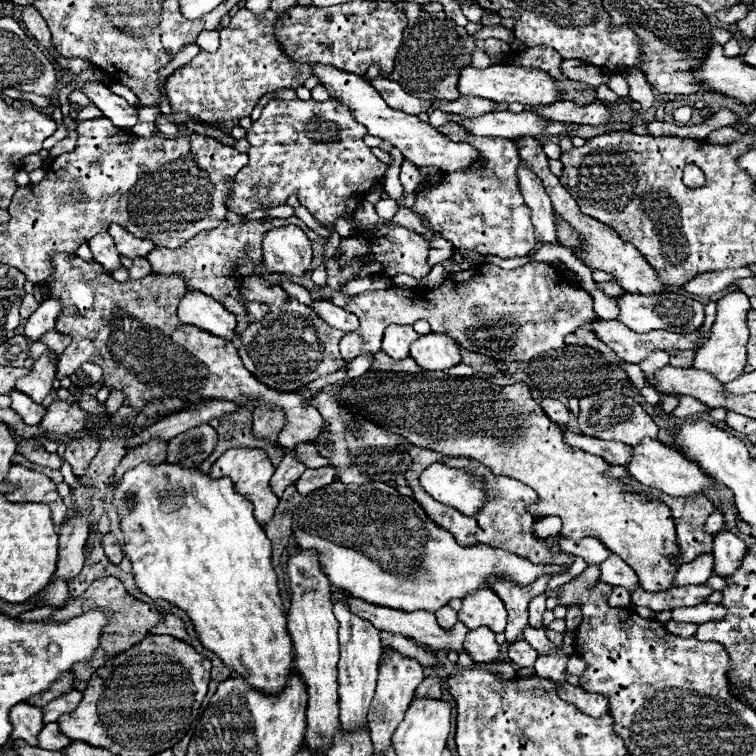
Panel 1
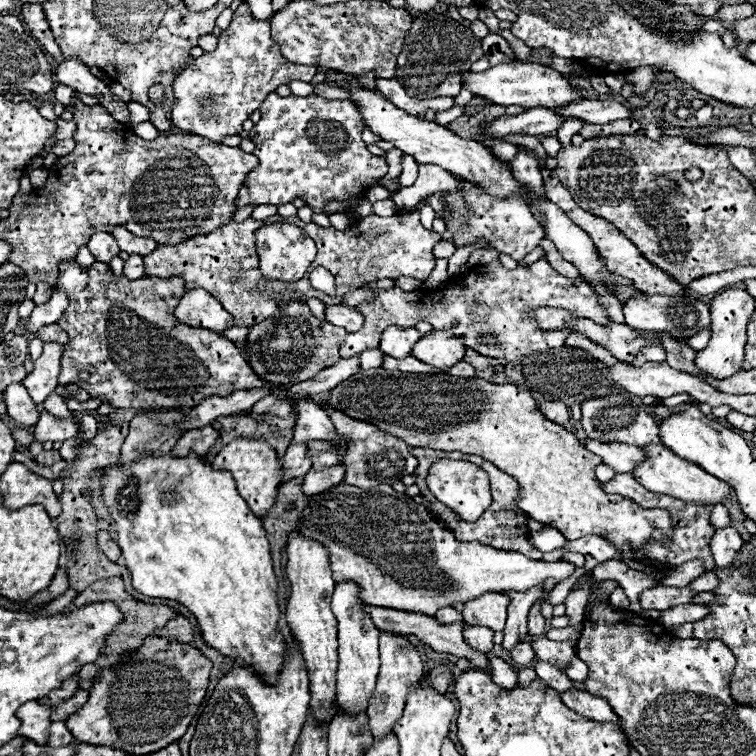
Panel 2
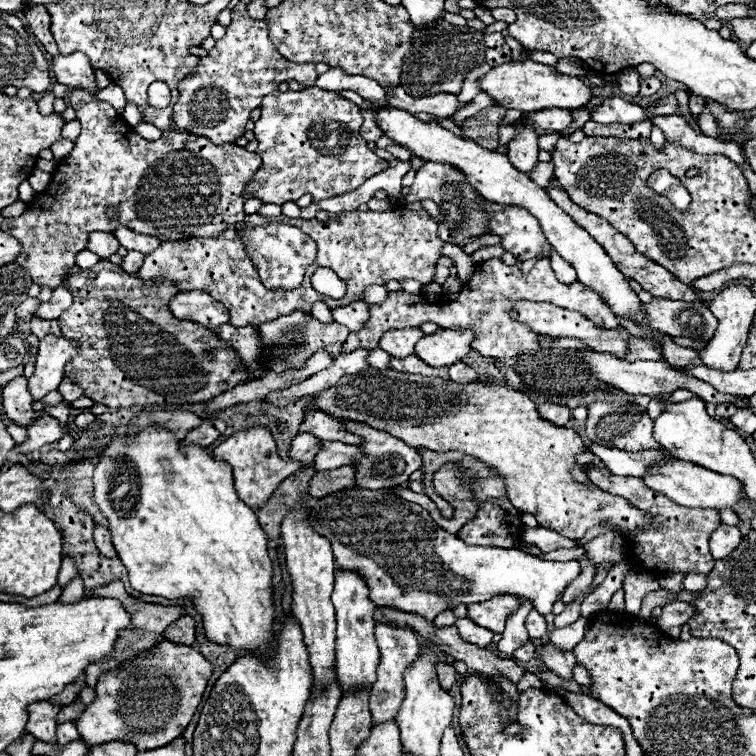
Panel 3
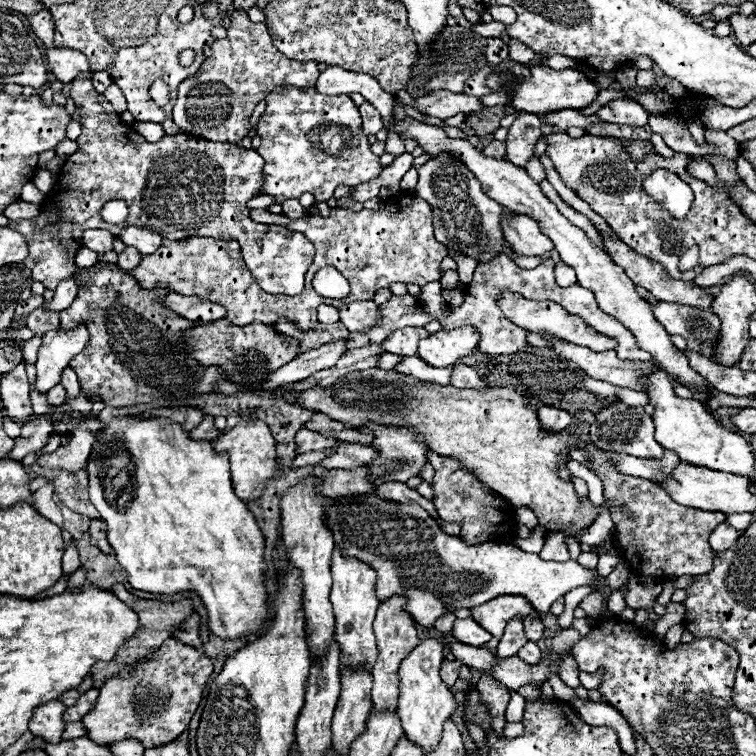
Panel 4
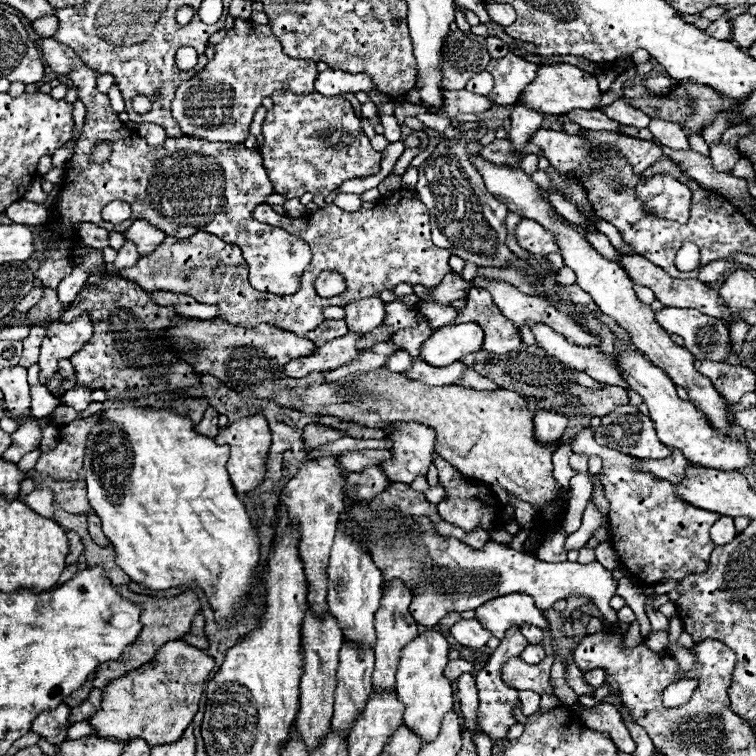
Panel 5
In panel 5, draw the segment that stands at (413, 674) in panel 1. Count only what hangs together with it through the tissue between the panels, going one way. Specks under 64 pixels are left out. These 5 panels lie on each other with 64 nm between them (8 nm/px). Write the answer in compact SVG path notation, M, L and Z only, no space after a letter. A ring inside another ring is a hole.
M392 582L388 586L388 590L382 596L382 604L376 612L376 620L374 620L374 628L376 628L376 666L374 666L374 690L376 692L392 692L396 688L396 668L398 668L398 660L402 656L402 650L406 644L410 644L410 640L414 640L418 636L418 624L416 620L410 616L408 606L410 606L410 592L402 582Z

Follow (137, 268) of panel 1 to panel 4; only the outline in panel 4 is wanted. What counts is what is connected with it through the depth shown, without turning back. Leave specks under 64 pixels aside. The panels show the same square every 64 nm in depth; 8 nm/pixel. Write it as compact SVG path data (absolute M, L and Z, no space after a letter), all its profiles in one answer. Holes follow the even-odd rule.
M126 248L120 256L118 256L118 266L122 268L122 270L132 270L132 268L136 268L136 266L140 266L140 260L142 260L142 256L140 256L140 252L136 252L136 248Z

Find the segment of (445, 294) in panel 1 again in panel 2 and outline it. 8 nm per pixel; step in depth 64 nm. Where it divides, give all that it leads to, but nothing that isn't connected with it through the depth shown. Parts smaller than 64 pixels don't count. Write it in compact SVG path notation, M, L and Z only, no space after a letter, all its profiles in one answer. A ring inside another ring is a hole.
M544 258L528 268L518 266L514 270L506 270L498 260L494 260L490 264L470 268L468 274L454 276L444 288L430 295L424 290L406 292L400 288L376 292L372 302L362 302L356 306L356 310L364 316L364 324L358 332L346 336L346 340L340 344L340 356L350 358L364 350L376 350L380 344L380 334L386 326L396 324L408 328L420 320L432 324L434 330L452 332L454 336L462 338L466 348L472 348L488 358L516 360L520 356L564 346L564 340L570 332L568 326L560 330L538 328L532 312L540 306L562 308L572 312L574 318L588 318L596 320L598 324L608 322L608 316L604 316L602 308L598 306L594 290L582 278L570 280L560 276Z

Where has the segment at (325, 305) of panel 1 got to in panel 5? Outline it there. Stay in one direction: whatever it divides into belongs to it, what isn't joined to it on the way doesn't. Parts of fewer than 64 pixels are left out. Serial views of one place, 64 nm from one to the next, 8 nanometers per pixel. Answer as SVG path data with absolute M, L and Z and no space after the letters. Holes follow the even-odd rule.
M368 298L368 300L356 300L356 304L346 304L344 306L344 320L350 332L360 332L366 334L374 328L378 328L384 320L384 302L378 298Z

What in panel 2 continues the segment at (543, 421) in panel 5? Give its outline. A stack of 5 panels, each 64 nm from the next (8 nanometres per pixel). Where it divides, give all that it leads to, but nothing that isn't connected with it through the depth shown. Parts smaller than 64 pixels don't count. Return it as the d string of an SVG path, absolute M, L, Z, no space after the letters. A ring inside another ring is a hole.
M554 400L554 402L542 402L540 404L540 412L548 420L552 420L552 422L556 422L560 426L566 426L570 422L570 410L568 410L568 406L564 402L558 402L558 400Z

